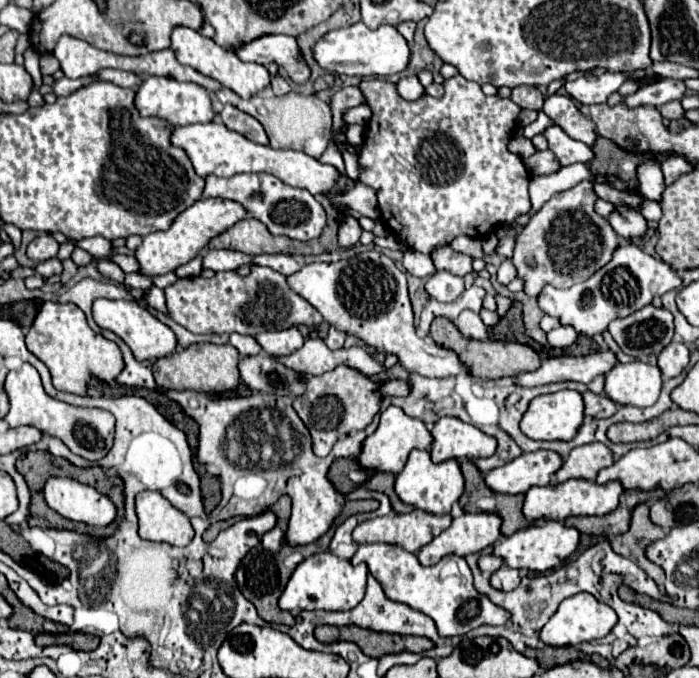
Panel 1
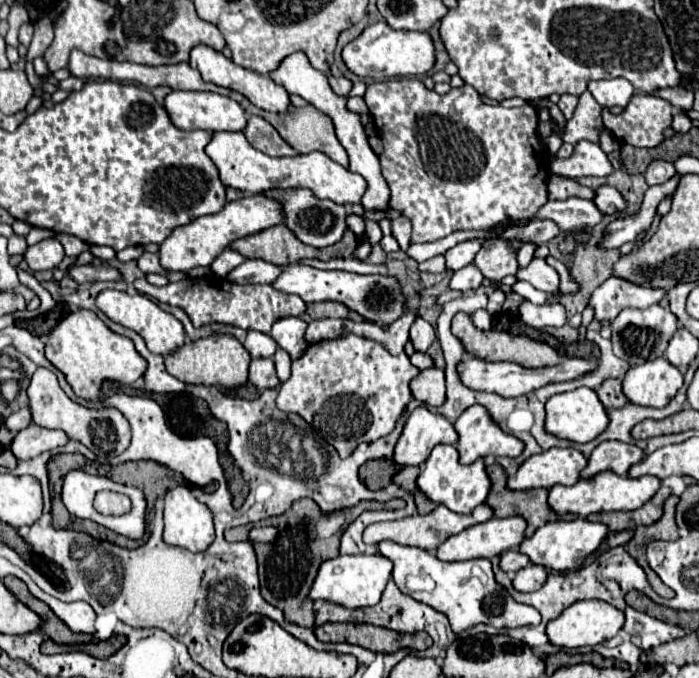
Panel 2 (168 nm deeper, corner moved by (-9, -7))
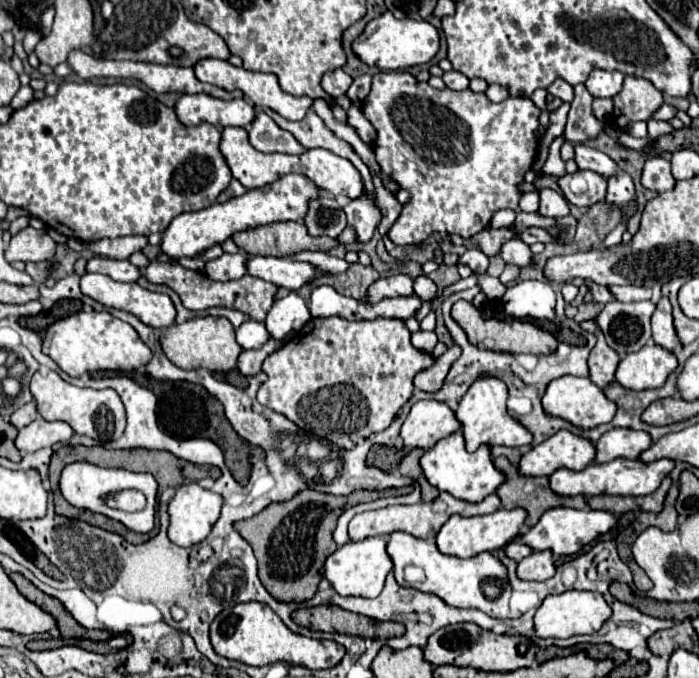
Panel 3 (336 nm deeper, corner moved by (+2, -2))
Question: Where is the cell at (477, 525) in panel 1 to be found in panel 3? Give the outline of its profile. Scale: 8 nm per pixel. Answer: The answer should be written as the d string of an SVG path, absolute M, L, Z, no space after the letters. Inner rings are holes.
M522 508L496 510L492 514L470 516L470 518L452 516L440 528L440 532L436 536L436 546L442 554L452 554L452 556L458 556L458 558L470 558L470 556L476 556L480 552L494 552L494 550L506 546L508 542L512 542L518 536L518 530L520 530L524 518L526 518L526 512Z

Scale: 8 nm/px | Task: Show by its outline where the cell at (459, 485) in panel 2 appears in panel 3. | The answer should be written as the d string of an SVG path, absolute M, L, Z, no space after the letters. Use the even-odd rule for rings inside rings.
M460 430L456 434L450 434L446 438L442 438L430 450L426 450L422 460L420 460L420 468L422 468L422 474L426 476L426 480L434 488L438 488L440 492L448 492L454 498L460 498L464 502L480 502L482 498L492 494L504 482L504 474L498 472L492 464L490 448L480 446L472 454L466 452L464 436L462 436Z

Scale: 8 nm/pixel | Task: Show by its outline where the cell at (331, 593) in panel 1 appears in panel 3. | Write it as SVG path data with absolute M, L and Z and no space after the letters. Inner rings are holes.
M374 536L360 542L348 542L340 546L336 552L332 552L322 568L322 578L326 578L340 596L376 598L382 592L386 574L390 570L392 570L392 560L386 554L386 536Z

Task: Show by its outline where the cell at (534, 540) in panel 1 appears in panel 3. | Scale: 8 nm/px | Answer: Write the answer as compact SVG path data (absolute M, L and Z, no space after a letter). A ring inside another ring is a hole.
M552 508L540 516L540 522L536 526L532 526L526 534L520 536L520 542L524 542L526 546L532 546L534 552L550 550L556 556L572 556L572 554L580 552L582 546L590 544L596 536L608 532L614 524L616 524L616 516L610 512L604 512L604 510Z

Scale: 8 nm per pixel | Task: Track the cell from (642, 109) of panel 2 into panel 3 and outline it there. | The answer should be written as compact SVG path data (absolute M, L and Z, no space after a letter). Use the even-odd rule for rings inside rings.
M624 78L622 90L612 98L612 124L618 130L628 130L630 122L646 122L660 106L662 106L662 92L652 86L652 82L644 78Z

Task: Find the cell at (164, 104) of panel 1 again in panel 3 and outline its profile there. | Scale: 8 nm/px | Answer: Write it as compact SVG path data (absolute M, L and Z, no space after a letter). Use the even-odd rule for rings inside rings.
M182 94L176 100L174 112L184 126L208 122L216 128L248 126L254 120L254 108L242 98L220 100L208 94Z

